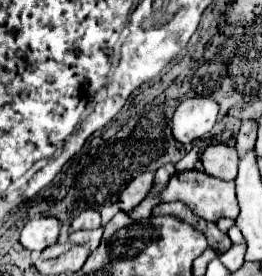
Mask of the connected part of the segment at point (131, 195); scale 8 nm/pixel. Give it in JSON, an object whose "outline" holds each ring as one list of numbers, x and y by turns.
{"outline":[[146,171,146,173,138,175,138,177,122,191,120,203,118,203,120,209,130,213,130,211,146,197,146,193,150,191,152,185,154,185,154,173,152,173,152,171]]}

